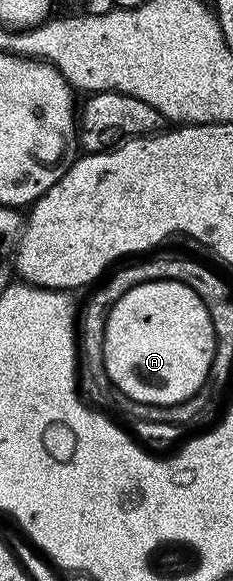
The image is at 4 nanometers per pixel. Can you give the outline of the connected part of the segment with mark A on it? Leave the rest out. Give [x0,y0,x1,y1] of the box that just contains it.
[99,281,217,405]

